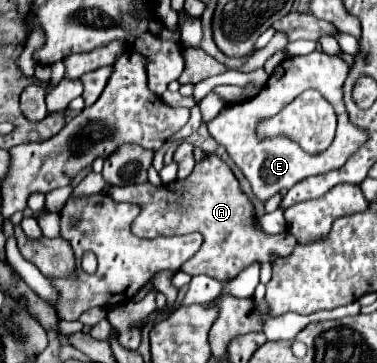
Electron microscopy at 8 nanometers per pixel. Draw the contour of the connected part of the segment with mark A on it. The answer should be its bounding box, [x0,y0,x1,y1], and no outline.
[109,154,297,280]

